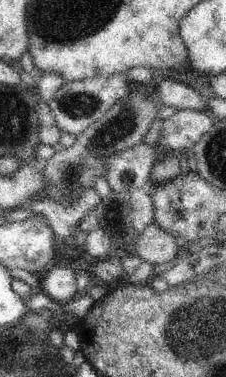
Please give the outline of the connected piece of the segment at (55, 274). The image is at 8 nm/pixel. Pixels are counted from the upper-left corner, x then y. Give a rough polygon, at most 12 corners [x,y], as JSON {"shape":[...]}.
{"shape":[[69,265],[41,275],[44,293],[56,302],[72,300],[76,274]]}

